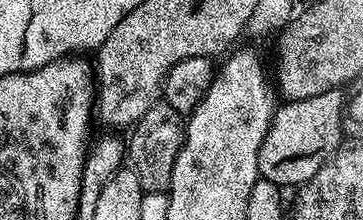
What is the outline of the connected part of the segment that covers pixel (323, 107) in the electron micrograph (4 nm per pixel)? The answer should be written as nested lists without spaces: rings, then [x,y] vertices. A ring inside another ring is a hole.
[[[341,88],[303,101],[282,103],[273,113],[273,123],[257,151],[257,170],[260,179],[278,186],[306,184],[342,147],[341,115],[345,112],[346,93]]]

